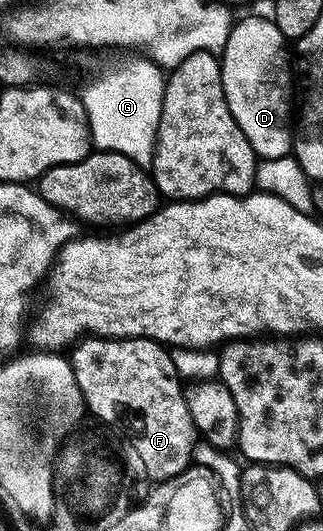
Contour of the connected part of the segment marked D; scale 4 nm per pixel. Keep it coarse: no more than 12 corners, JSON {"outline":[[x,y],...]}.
{"outline":[[274,20],[232,23],[225,102],[259,160],[293,152],[293,60]]}

